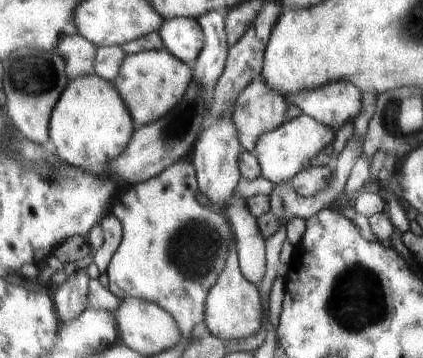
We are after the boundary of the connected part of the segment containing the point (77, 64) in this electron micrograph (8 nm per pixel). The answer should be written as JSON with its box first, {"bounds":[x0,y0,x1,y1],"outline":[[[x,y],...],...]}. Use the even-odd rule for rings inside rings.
{"bounds":[57,34,96,80],"outline":[[[77,34],[63,38],[57,52],[66,59],[66,69],[72,80],[94,72],[96,50],[86,36]]]}

